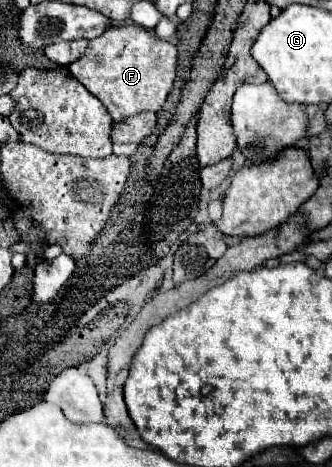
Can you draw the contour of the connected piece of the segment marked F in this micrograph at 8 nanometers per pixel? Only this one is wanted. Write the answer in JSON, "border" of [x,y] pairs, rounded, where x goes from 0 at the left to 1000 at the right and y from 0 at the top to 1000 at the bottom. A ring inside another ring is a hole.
{"border":[[[337,54],[307,75],[271,84],[253,118],[205,148],[319,225],[349,263],[386,246],[410,246],[416,238],[482,238],[530,165],[530,126],[530,96],[464,79],[464,71],[434,58]]]}

